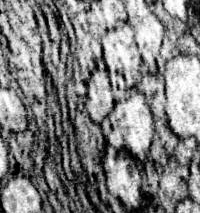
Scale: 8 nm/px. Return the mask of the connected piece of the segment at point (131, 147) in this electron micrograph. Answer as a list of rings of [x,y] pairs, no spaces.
[[[134,91],[128,99],[116,101],[108,117],[114,133],[108,143],[112,147],[116,143],[116,149],[126,149],[138,161],[144,161],[154,135],[154,119],[144,93]]]

